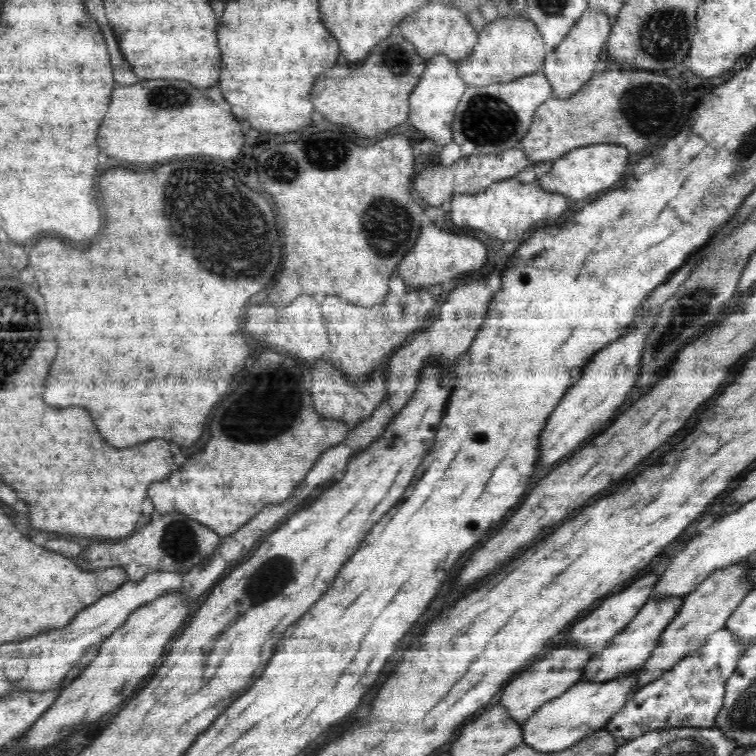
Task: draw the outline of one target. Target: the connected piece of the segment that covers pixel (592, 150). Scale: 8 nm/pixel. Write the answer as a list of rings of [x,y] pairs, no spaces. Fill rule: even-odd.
[[[618,143],[582,145],[570,149],[554,160],[549,170],[539,178],[539,183],[542,188],[554,194],[570,197],[572,201],[585,201],[586,198],[592,198],[594,194],[602,194],[602,190],[613,189],[614,184],[618,184],[624,174],[626,162],[628,162],[626,146]]]

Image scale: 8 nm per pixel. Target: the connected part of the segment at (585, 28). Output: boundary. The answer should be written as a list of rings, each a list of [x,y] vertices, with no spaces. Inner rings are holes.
[[[587,7],[558,46],[555,46],[556,50],[546,55],[543,72],[553,86],[554,98],[570,98],[594,76],[596,61],[602,52],[602,46],[606,45],[611,25],[610,17],[602,9]]]

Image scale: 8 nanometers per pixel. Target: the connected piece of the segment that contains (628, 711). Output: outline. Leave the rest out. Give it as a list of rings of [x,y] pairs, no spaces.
[[[725,627],[710,634],[704,645],[682,658],[678,665],[675,665],[668,673],[656,681],[650,682],[650,685],[644,686],[637,692],[636,696],[630,696],[624,706],[617,713],[614,713],[606,723],[607,732],[616,738],[622,736],[622,738],[629,740],[654,730],[714,727],[718,710],[723,706],[726,679],[734,674],[734,670],[738,668],[738,661],[745,647]]]

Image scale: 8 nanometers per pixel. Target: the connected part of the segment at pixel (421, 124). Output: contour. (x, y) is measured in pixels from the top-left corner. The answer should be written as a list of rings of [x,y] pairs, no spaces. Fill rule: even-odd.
[[[434,54],[434,58],[427,62],[418,86],[415,86],[414,92],[410,94],[408,124],[414,125],[425,138],[429,138],[436,145],[446,146],[453,139],[452,122],[455,110],[467,88],[465,80],[459,74],[457,64],[446,55]]]

